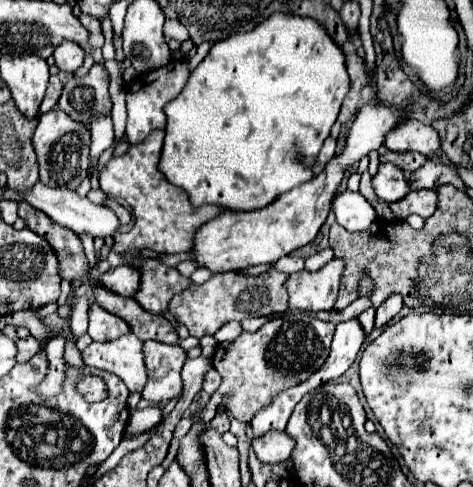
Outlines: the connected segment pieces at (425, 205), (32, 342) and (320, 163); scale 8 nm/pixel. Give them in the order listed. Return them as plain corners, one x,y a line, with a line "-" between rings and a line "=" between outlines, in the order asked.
414,190
410,194
406,194
402,200
388,204
392,214
400,220
404,220
410,214
418,214
424,220
430,218
436,210
436,190
=
30,336
26,340
16,340
16,348
18,348
16,358
18,358
20,364
24,364
24,362
28,362
40,350
40,342
34,336
=
326,138
324,146
320,150
320,156
318,156
316,164
314,164
314,174
320,174
324,170
324,166
334,158
334,154
336,154
336,140
334,138

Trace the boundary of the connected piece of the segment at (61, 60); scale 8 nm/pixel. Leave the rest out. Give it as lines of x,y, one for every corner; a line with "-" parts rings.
62,42
54,50
54,60
56,60
56,66
60,70
74,74
82,66
84,50
78,44
74,44
74,42

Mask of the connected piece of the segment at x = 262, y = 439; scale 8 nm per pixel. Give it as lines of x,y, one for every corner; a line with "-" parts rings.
270,430
252,440
252,448
262,464
278,464
290,458
290,438
286,432

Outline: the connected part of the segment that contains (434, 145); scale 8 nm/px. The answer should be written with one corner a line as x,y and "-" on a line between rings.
406,116
396,130
384,136
384,146
392,152
420,152
426,156
428,152
440,150
440,140
432,126

